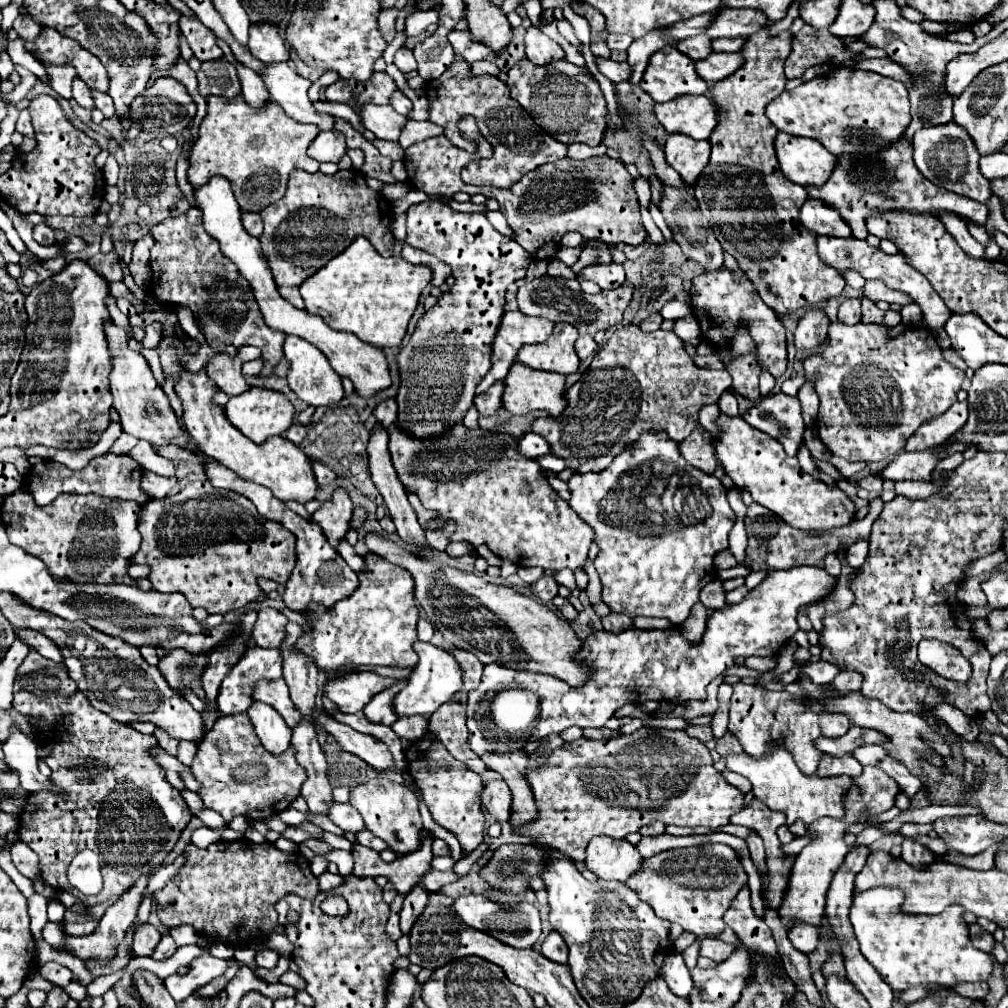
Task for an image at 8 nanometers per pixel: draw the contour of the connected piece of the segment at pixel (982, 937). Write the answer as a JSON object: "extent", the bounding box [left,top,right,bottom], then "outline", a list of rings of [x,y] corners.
{"extent":[969,924,993,952],"outline":[[[969,924],[969,936],[975,948],[983,950],[983,952],[991,952],[993,948],[993,936],[987,934],[979,924]]]}

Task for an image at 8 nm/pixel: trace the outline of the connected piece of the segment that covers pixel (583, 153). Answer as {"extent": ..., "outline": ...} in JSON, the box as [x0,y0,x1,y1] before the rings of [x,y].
{"extent":[569,142,607,160],"outline":[[[575,142],[569,146],[569,158],[575,158],[575,160],[585,160],[585,158],[591,158],[591,156],[601,156],[607,152],[607,146],[599,144],[599,146],[585,146],[581,142]]]}

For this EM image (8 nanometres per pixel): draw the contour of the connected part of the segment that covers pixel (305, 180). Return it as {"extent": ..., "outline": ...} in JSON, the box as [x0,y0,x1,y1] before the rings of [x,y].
{"extent":[259,170,395,310],"outline":[[[293,170],[285,196],[265,206],[261,216],[265,230],[259,236],[259,242],[271,266],[279,294],[301,310],[305,308],[299,294],[301,282],[343,252],[355,236],[365,236],[381,256],[393,254],[395,238],[391,234],[391,204],[381,196],[381,192],[369,188],[365,184],[365,176],[355,170],[339,170],[333,176]]]}

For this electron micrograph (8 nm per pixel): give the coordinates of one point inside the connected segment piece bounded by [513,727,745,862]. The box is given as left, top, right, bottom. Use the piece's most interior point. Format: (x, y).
(582, 791)

